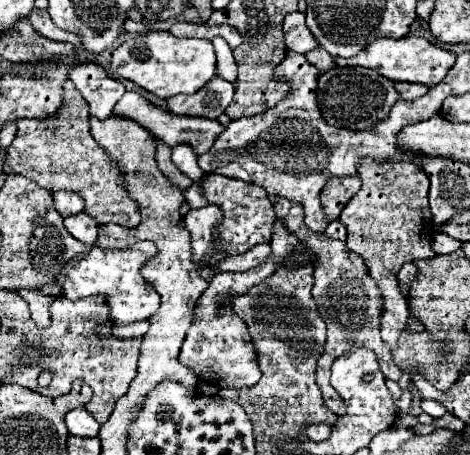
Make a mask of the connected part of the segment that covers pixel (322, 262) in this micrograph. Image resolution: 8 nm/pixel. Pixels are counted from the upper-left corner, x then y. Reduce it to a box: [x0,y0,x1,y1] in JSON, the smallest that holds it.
[271,198,401,414]

